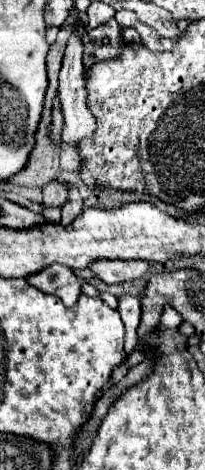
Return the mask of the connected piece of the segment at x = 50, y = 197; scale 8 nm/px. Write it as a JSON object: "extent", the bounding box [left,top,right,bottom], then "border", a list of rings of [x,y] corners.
{"extent":[43,182,67,208],"border":[[[51,182],[43,188],[43,206],[45,208],[51,208],[51,206],[57,206],[57,208],[63,208],[65,202],[67,202],[67,188],[61,184],[61,182]]]}

